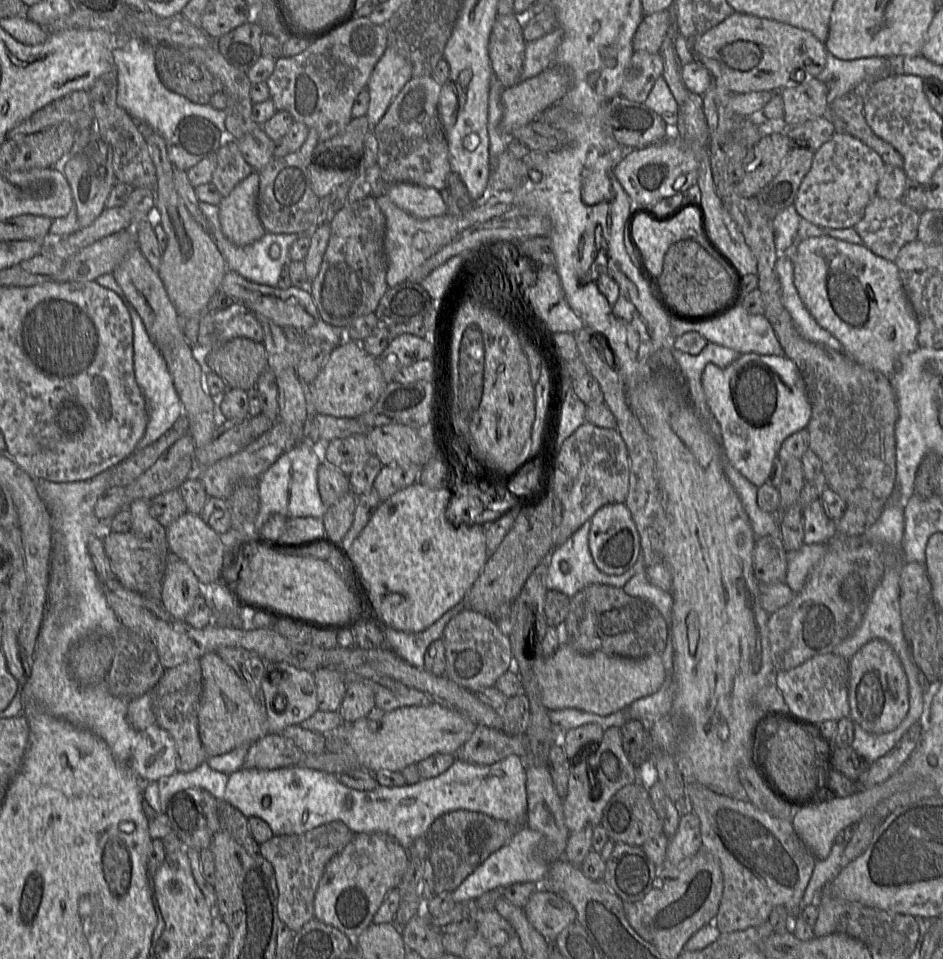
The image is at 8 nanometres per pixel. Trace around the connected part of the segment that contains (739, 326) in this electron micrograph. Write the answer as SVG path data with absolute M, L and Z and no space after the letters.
M742 304L718 319L703 323L689 324L671 319L670 328L672 335L675 338L688 331L695 331L702 335L708 343L710 342L733 349L740 354L756 353L759 355L784 355L783 348L777 335L765 315L750 314Z

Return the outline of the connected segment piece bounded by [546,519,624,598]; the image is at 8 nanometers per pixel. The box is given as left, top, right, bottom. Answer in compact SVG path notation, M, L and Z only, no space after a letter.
M588 519L566 542L553 548L546 557L548 560L548 574L546 578L548 590L560 591L571 598L585 586L590 584L603 584L617 588L622 588L624 586L623 577L612 577L601 572L595 565L588 544L590 526L591 519Z

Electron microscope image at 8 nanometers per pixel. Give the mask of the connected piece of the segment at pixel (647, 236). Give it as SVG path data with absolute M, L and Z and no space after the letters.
M685 208L666 222L639 214L632 222L631 234L646 267L657 276L667 302L678 311L689 315L710 314L735 300L738 293L737 277L719 257L714 244L704 232L696 208Z

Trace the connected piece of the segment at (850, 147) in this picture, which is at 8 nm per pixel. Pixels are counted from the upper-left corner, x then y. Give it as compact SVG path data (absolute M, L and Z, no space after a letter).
M834 133L814 151L811 168L803 178L794 201L796 211L817 226L852 228L863 218L866 207L877 195L884 166L882 158L859 139L847 133Z

